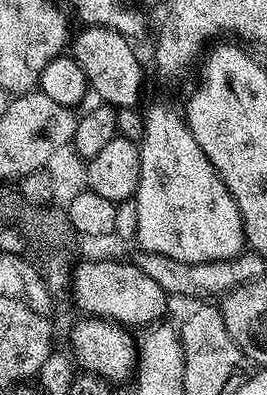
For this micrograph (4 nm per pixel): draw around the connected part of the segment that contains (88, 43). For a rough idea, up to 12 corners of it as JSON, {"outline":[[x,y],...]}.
{"outline":[[88,25],[69,52],[112,108],[139,104],[145,76],[128,37]]}

